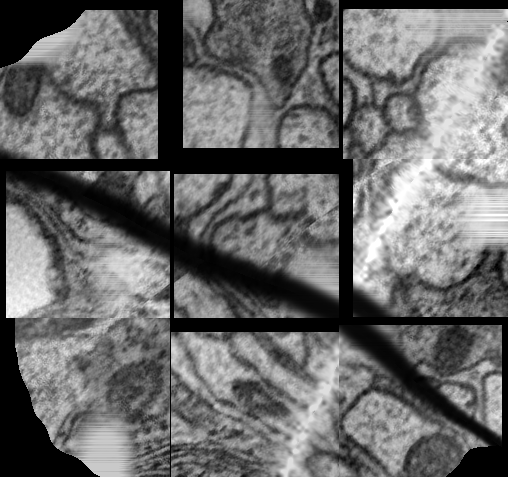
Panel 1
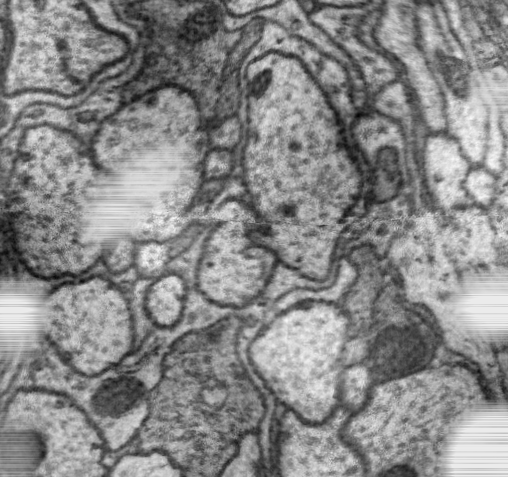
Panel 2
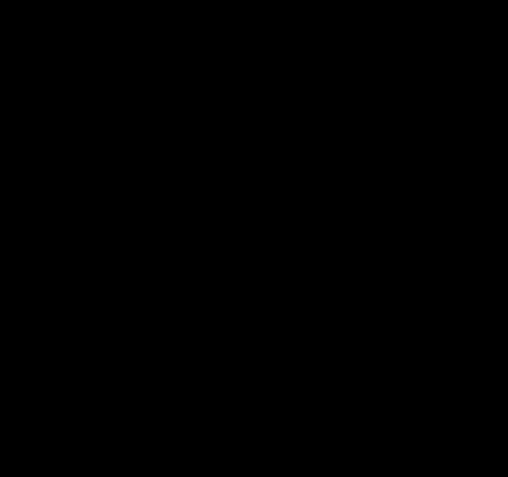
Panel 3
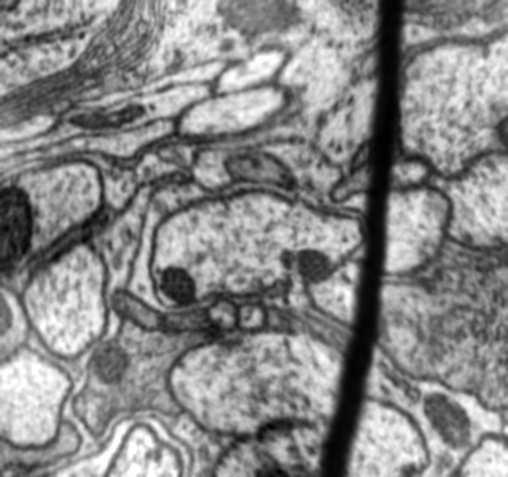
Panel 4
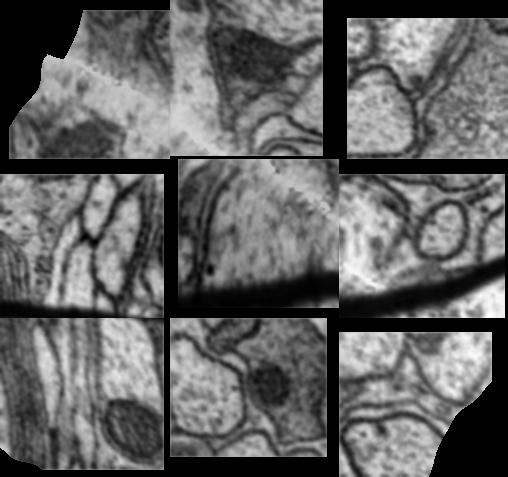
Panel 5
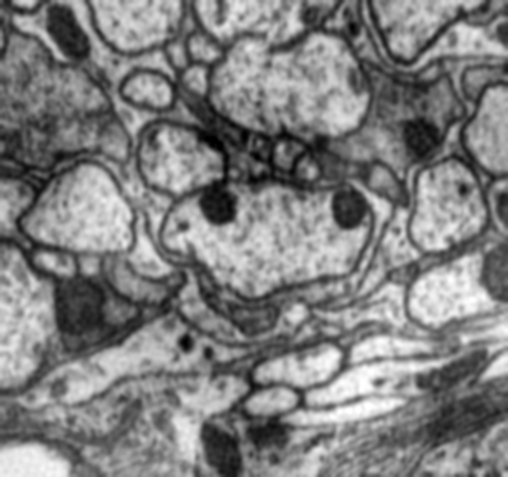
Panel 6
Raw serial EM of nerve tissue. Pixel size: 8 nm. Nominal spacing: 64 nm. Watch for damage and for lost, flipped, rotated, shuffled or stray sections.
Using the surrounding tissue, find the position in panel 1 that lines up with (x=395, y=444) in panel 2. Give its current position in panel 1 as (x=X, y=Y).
(x=44, y=123)

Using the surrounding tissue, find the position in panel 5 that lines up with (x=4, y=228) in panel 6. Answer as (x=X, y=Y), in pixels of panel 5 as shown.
(x=389, y=51)

